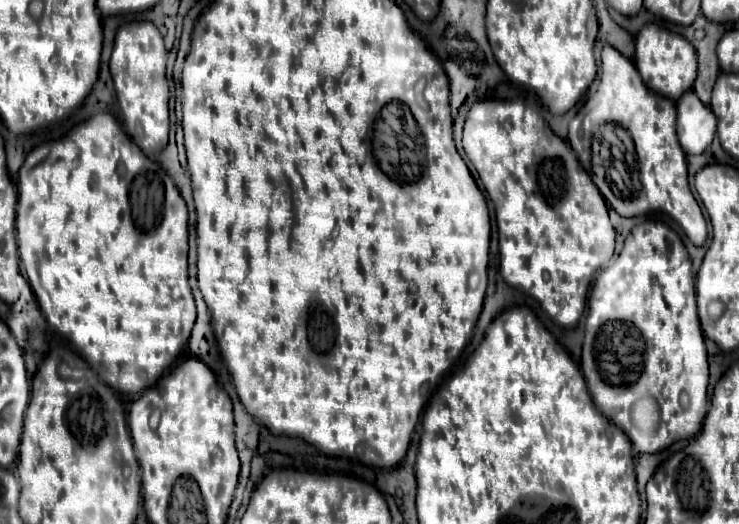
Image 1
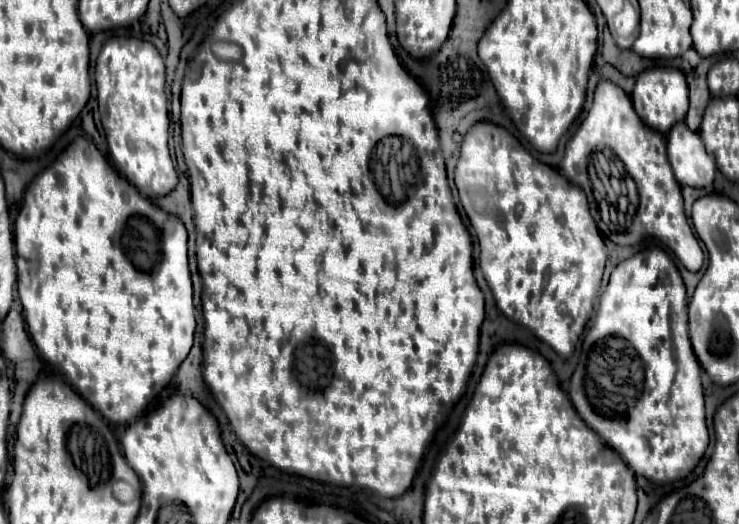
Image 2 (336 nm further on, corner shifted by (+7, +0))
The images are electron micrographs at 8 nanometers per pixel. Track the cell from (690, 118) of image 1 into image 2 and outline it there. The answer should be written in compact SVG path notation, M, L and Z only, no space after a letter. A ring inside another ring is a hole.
M678 122L668 132L666 142L668 160L678 184L710 190L716 174L716 164L714 158L708 156L702 138L696 132L690 132L684 122Z

